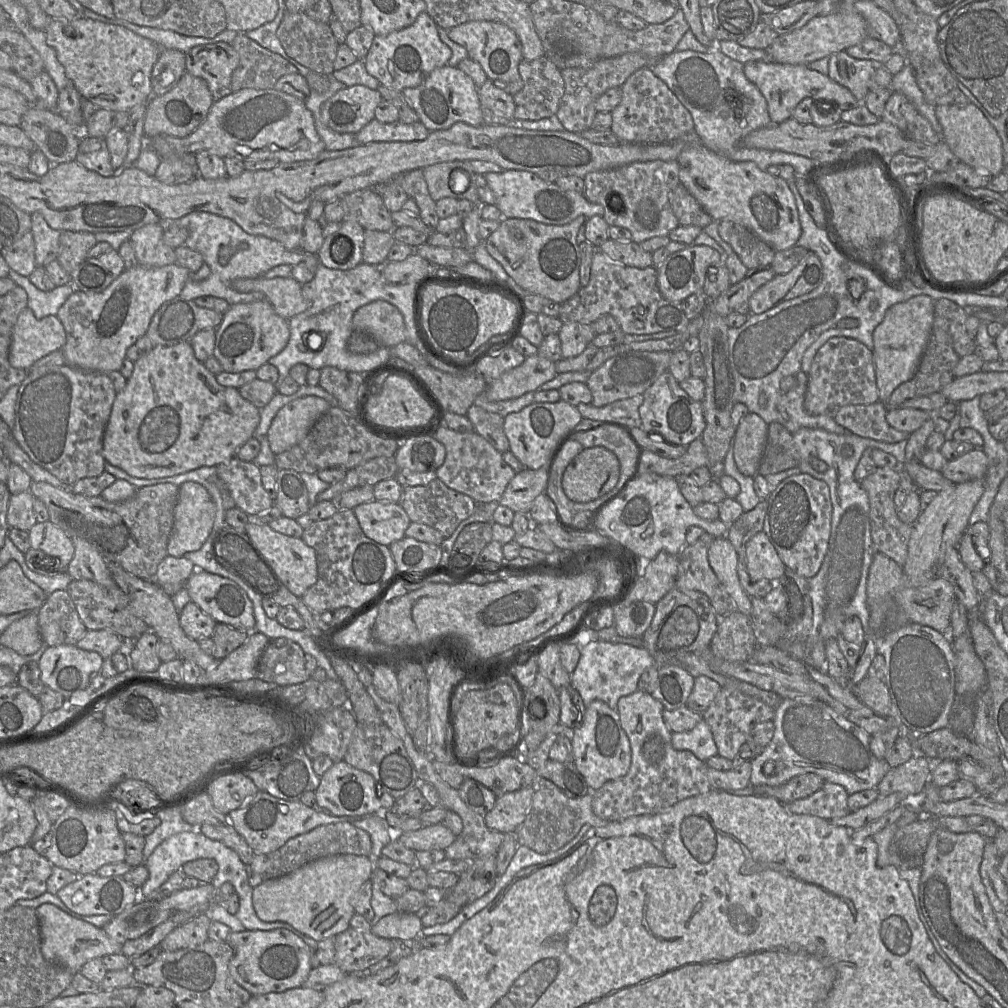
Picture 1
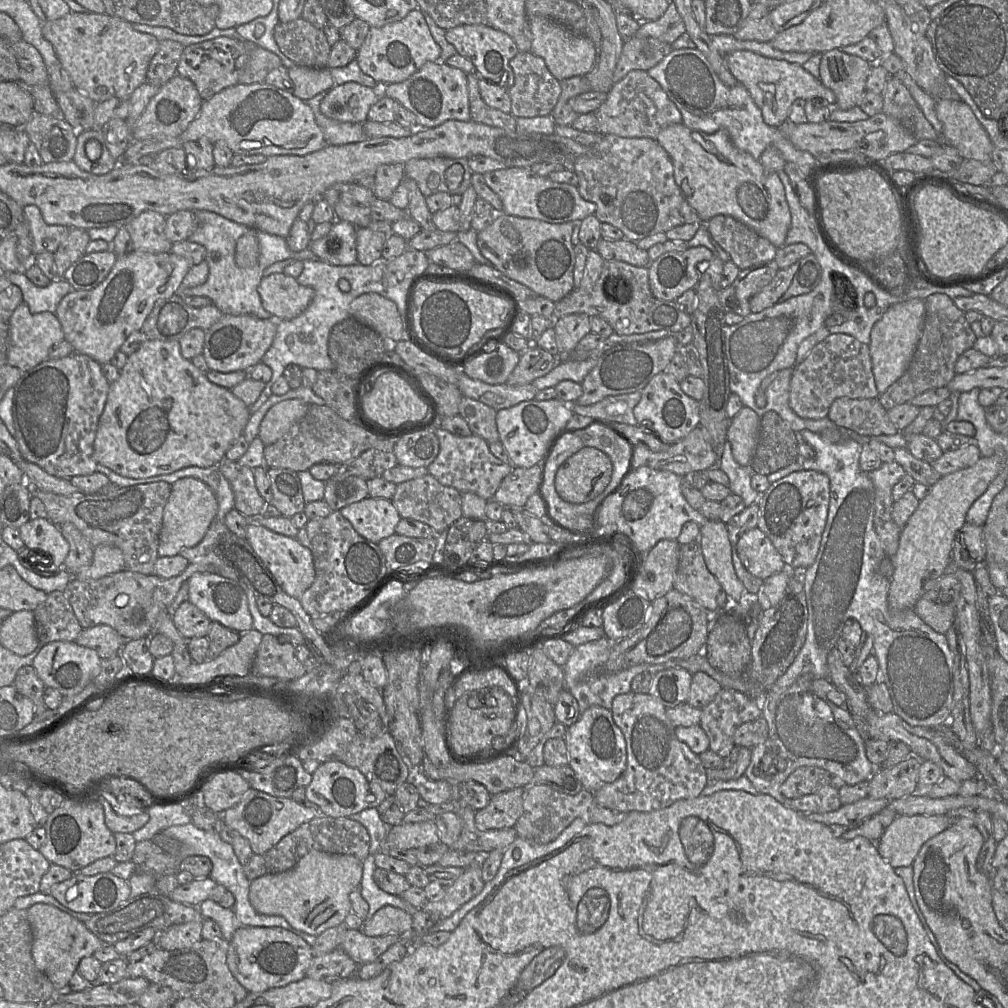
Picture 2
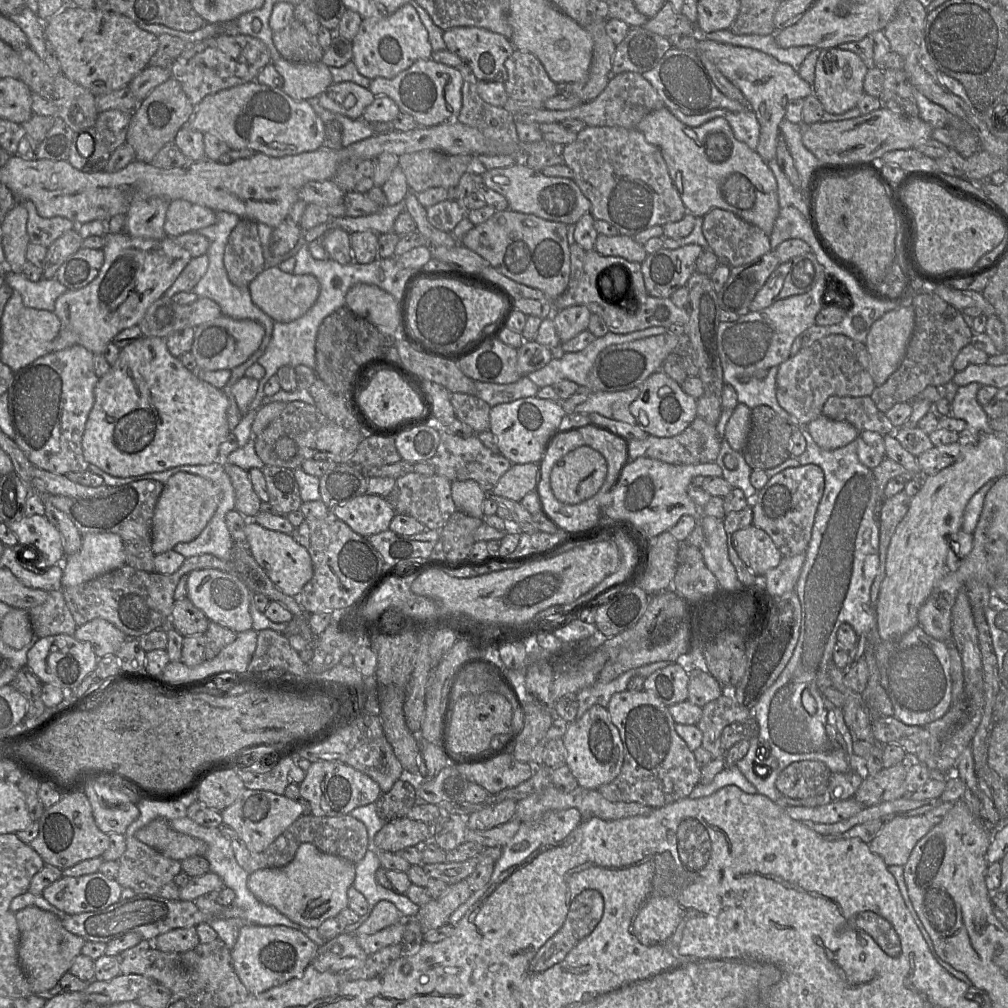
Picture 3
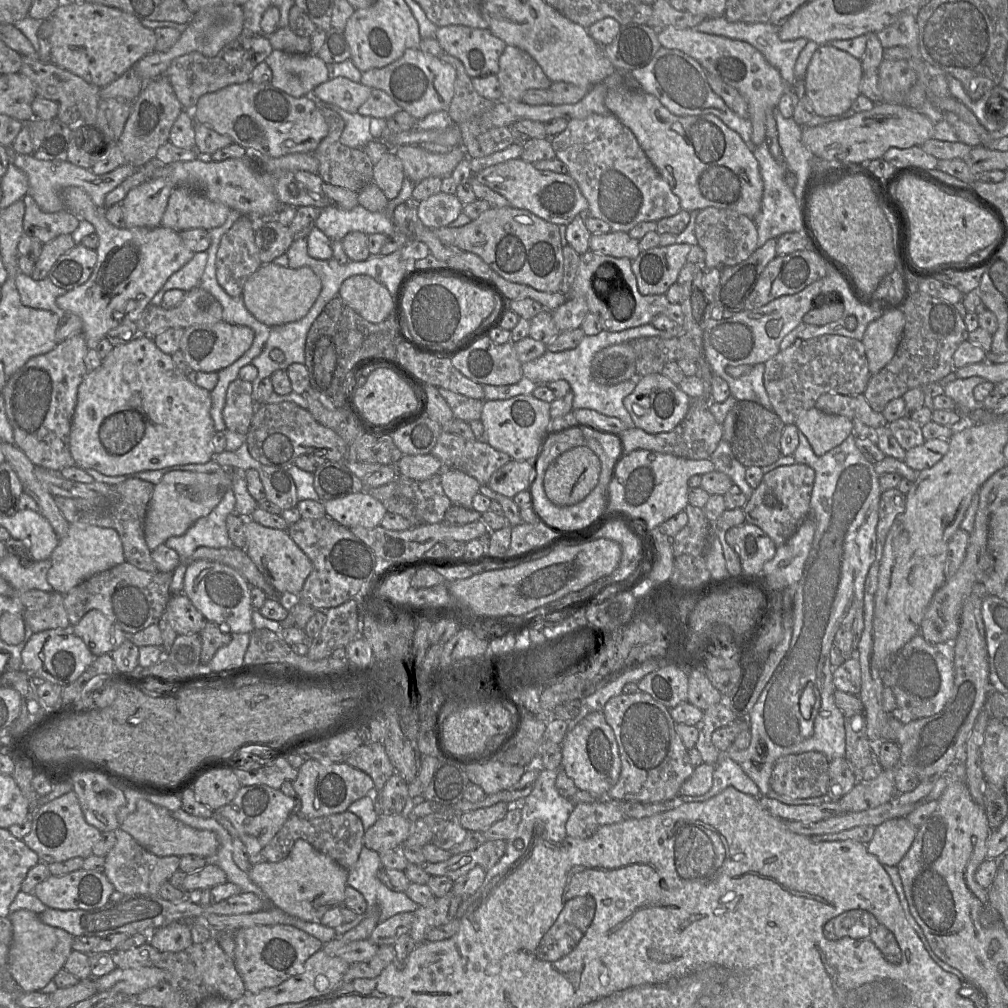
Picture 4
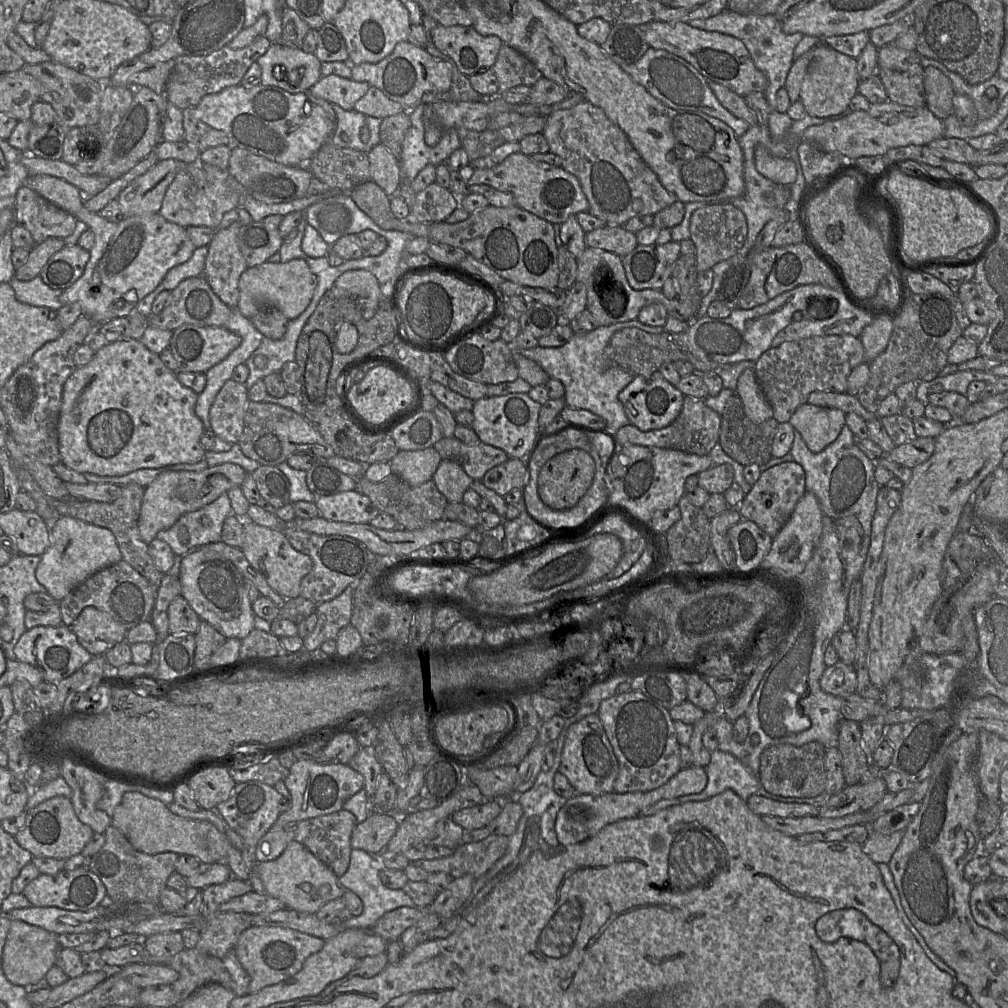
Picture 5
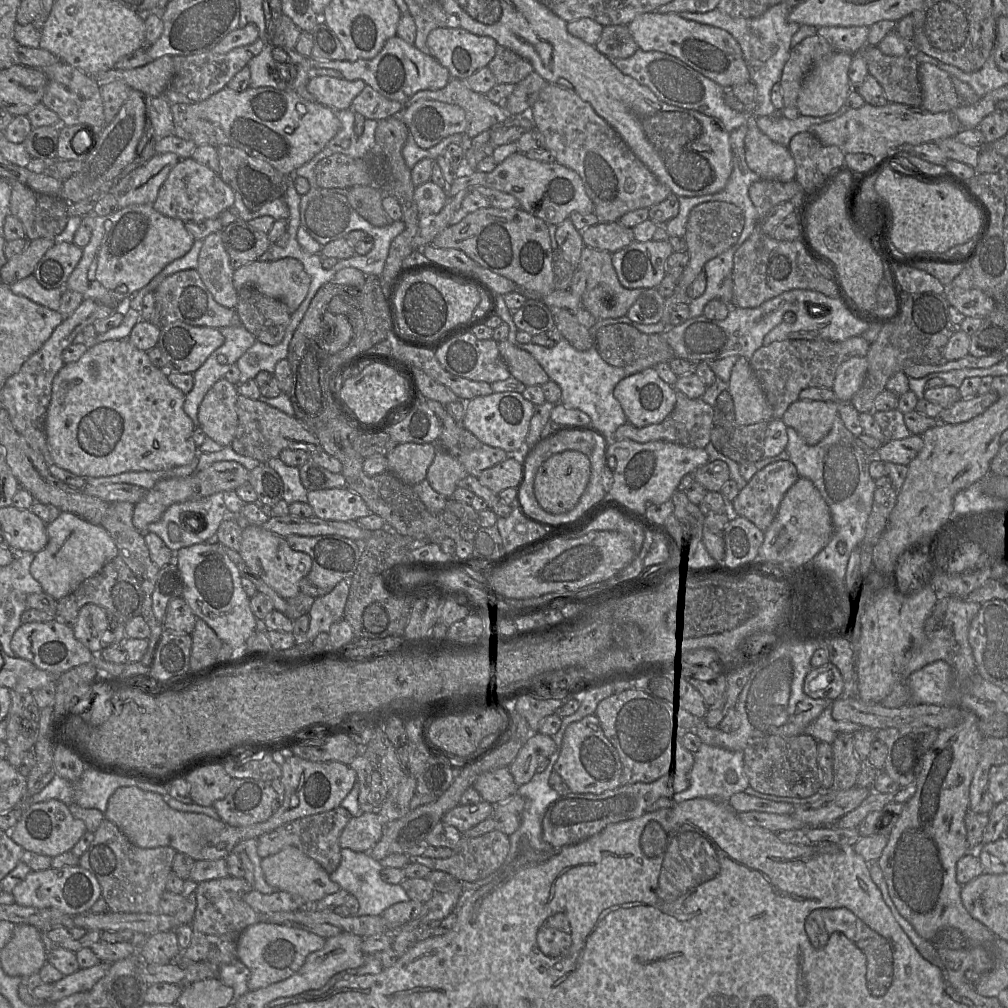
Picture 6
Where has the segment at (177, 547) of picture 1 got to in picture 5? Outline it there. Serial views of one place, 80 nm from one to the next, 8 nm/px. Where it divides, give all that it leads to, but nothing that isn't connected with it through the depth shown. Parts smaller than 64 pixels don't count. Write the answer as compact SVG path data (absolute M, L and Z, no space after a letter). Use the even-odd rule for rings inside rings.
M224 463L196 472L168 471L160 474L145 488L138 520L143 541L149 544L158 532L171 528L182 515L201 509L233 487L240 487L247 474L241 466L233 463Z

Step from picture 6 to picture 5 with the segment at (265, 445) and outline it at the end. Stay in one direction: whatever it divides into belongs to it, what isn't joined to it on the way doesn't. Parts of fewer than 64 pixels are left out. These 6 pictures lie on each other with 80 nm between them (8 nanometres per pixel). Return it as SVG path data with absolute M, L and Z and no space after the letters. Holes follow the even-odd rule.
M249 401L244 416L243 432L237 444L246 457L266 466L278 466L296 452L311 452L318 459L328 459L335 455L333 448L304 415L267 402Z

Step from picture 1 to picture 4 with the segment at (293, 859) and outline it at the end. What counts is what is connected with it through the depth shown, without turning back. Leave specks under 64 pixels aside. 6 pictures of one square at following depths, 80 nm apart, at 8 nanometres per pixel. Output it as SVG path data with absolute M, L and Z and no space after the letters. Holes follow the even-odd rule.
M348 810L316 818L304 818L291 813L271 841L256 856L249 857L250 865L252 867L260 862L279 862L288 856L296 840L303 839L319 852L350 870L356 864L364 846L364 832L361 819Z

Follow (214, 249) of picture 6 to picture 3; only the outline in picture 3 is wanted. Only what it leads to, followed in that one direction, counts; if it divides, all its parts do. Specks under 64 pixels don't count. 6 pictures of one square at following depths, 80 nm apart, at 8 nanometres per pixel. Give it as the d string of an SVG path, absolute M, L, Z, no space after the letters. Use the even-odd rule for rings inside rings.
M241 218L228 237L223 262L229 280L237 287L248 286L265 269L257 222Z

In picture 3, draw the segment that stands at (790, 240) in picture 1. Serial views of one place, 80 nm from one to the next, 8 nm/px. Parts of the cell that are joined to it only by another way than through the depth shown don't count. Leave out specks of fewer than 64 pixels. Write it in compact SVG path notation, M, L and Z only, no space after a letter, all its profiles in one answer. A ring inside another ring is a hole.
M663 106L643 117L636 129L643 133L649 143L660 149L673 185L686 209L694 216L703 217L710 210L719 208L730 211L759 227L768 236L771 234L779 215L777 181L767 162L758 152L735 138L726 119L715 117L700 126L689 127Z

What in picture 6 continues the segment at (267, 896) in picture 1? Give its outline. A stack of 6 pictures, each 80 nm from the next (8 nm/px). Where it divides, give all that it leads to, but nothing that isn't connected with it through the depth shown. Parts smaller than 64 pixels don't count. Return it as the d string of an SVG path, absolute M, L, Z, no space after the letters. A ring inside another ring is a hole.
M295 846L286 847L274 855L263 858L261 868L264 878L270 886L278 891L301 897L305 906L312 906L341 889L339 884L332 881L330 874L319 863Z

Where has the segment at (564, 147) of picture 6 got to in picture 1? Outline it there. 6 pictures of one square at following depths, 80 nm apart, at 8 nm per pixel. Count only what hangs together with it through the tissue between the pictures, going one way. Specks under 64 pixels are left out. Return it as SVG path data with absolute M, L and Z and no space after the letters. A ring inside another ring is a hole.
M677 160L634 162L618 168L590 172L584 177L583 196L603 206L609 226L626 228L638 244L657 236L668 236L680 224L670 205L670 192L680 184Z

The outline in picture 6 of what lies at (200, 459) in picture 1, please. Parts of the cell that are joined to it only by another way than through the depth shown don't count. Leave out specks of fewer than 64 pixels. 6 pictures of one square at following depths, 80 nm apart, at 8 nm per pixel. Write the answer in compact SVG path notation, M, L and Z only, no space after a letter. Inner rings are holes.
M107 340L89 347L82 357L65 364L56 374L45 418L45 432L51 463L81 477L106 477L131 471L160 471L185 466L193 462L199 452L192 439L195 425L183 409L186 394L170 383L167 372L155 367L145 351L133 346L128 340Z

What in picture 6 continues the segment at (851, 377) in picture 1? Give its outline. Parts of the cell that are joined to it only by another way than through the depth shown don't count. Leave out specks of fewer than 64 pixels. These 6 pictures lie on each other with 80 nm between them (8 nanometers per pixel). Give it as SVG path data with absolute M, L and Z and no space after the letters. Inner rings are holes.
M862 336L843 341L783 340L761 346L748 361L772 407L773 418L781 420L787 408L799 399L803 389L832 389L838 367L852 357L865 357L869 347L870 343Z

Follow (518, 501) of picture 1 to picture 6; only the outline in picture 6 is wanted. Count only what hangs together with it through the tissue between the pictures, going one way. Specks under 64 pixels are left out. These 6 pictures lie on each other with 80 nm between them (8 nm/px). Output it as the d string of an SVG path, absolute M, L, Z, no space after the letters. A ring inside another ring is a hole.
M509 455L504 461L483 470L477 476L481 485L494 493L506 488L517 488L523 479L523 463L519 455Z

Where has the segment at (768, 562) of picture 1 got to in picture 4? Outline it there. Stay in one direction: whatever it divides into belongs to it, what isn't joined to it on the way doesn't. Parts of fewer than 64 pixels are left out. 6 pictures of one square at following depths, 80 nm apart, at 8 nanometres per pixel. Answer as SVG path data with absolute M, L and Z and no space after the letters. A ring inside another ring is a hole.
M748 522L730 528L726 539L738 555L743 573L754 577L763 575L764 564L776 554L773 540L761 528Z

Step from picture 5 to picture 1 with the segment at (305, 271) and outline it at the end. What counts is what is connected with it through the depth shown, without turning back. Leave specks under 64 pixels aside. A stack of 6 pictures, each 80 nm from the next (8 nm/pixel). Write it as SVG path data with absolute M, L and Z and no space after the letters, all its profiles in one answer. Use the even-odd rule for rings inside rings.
M292 277L235 279L232 287L241 293L263 293L275 312L287 320L308 308L302 285Z

